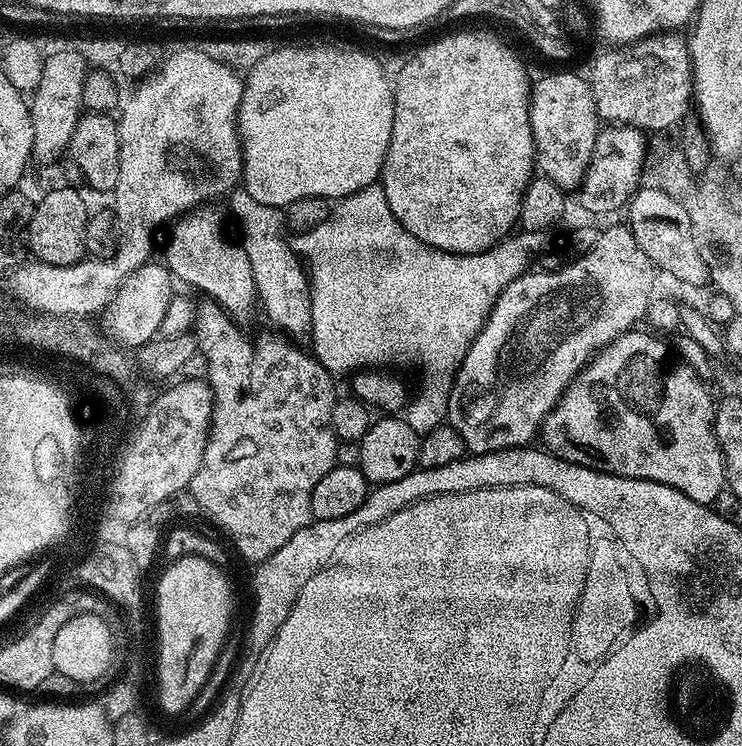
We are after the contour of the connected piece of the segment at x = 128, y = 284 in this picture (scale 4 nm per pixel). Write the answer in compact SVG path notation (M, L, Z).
M149 262L124 281L124 287L102 313L102 328L115 343L130 350L139 350L160 336L162 318L170 307L174 295L171 272L160 262Z

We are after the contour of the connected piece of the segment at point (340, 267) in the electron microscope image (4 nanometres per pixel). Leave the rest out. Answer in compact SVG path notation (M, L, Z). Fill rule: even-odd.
M378 182L366 186L349 196L339 197L331 205L326 222L320 222L318 226L314 226L314 230L299 233L295 237L296 240L293 239L291 241L292 248L306 265L308 283L312 286L312 330L310 333L312 345L310 345L310 351L316 357L316 361L336 378L344 375L347 377L349 374L371 369L373 366L388 366L384 364L392 364L395 360L400 359L422 361L426 368L424 385L421 386L420 393L417 396L415 393L409 399L406 407L403 409L402 419L408 423L410 430L414 430L418 434L434 430L440 424L445 423L448 415L448 399L450 398L450 390L452 389L452 380L456 376L456 371L460 369L460 363L466 358L466 354L470 350L474 338L478 338L482 326L488 320L490 313L492 313L492 308L498 302L502 290L506 290L506 286L510 286L519 276L529 271L531 264L528 263L531 262L532 255L539 248L547 246L548 238L550 238L548 232L526 232L520 230L515 234L505 236L504 239L500 240L492 248L487 248L484 252L479 252L473 256L456 256L453 252L443 252L437 248L432 248L418 238L410 235L400 225L398 218L394 218L394 214L390 210L390 202L386 202L386 190Z

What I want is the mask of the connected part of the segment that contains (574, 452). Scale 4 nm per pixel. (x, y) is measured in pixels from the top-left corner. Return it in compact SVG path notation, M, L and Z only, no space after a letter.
M640 331L624 332L581 368L580 375L542 422L543 447L578 466L590 466L611 476L658 482L686 494L686 498L694 498L694 502L715 505L720 491L723 493L726 488L726 470L712 429L714 399L708 393L709 385L690 365L677 358L659 335Z

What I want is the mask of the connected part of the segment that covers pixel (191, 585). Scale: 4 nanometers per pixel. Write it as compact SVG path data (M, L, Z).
M193 560L190 563L180 564L175 567L169 578L164 578L160 582L160 632L162 633L162 663L160 663L160 693L162 693L162 702L164 708L169 708L169 717L176 718L180 712L187 713L190 702L198 694L198 690L202 690L202 686L206 682L206 678L210 674L210 670L214 666L214 662L218 658L221 648L224 647L229 639L228 627L232 624L232 588L228 585L228 580L224 577L225 569L218 565L212 565L205 560Z

